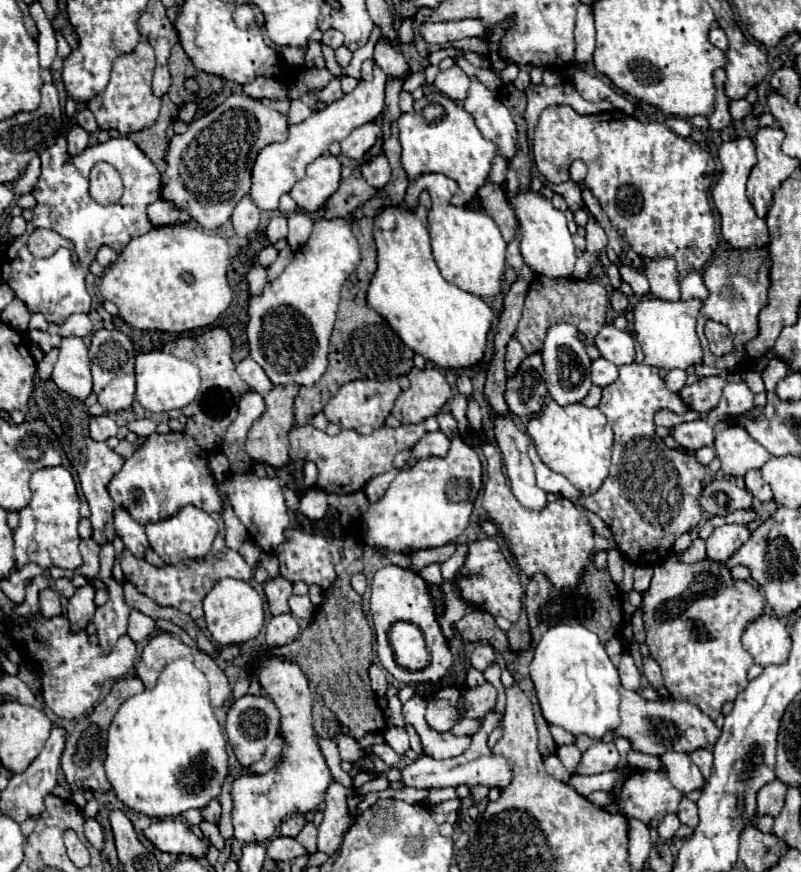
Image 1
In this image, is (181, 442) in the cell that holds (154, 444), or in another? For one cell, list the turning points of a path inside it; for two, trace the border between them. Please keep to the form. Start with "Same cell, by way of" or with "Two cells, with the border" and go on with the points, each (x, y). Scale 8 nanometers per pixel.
Same cell, by way of (167, 457), (181, 446)

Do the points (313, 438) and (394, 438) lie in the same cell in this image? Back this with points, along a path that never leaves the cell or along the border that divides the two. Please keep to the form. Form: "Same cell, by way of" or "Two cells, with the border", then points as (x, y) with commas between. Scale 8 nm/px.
Same cell, by way of (354, 445)

